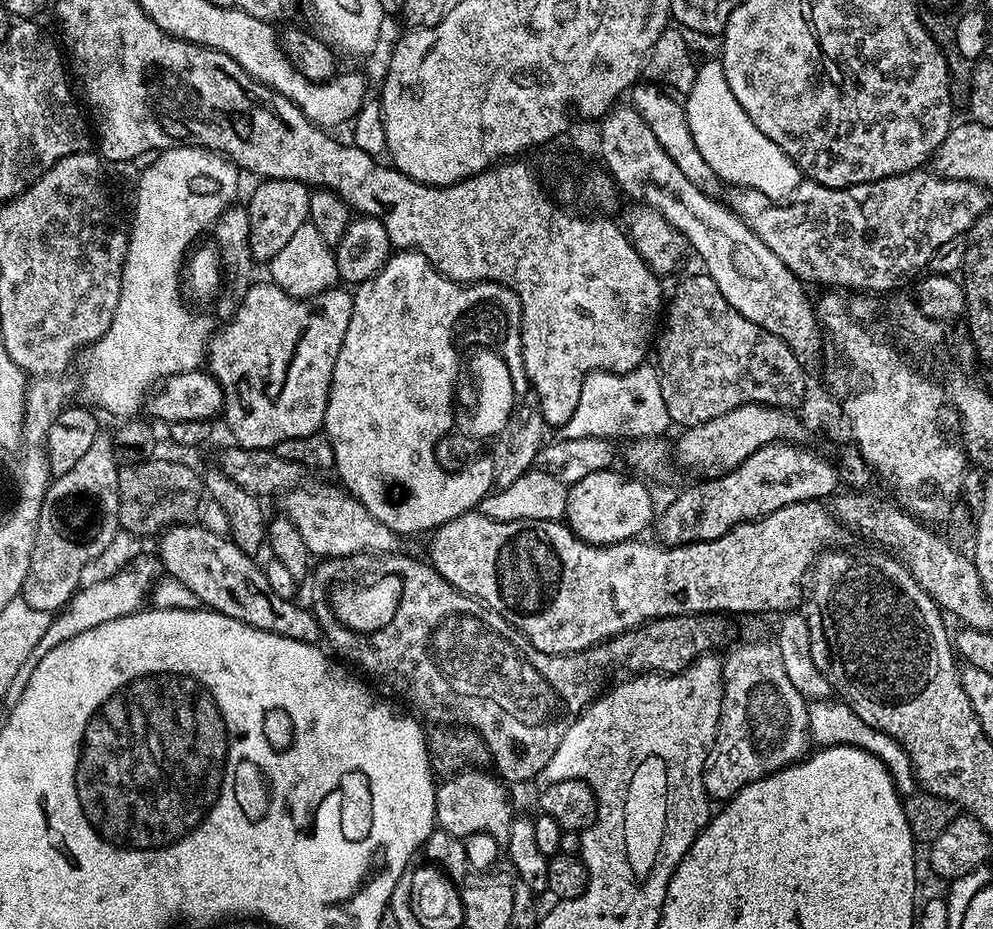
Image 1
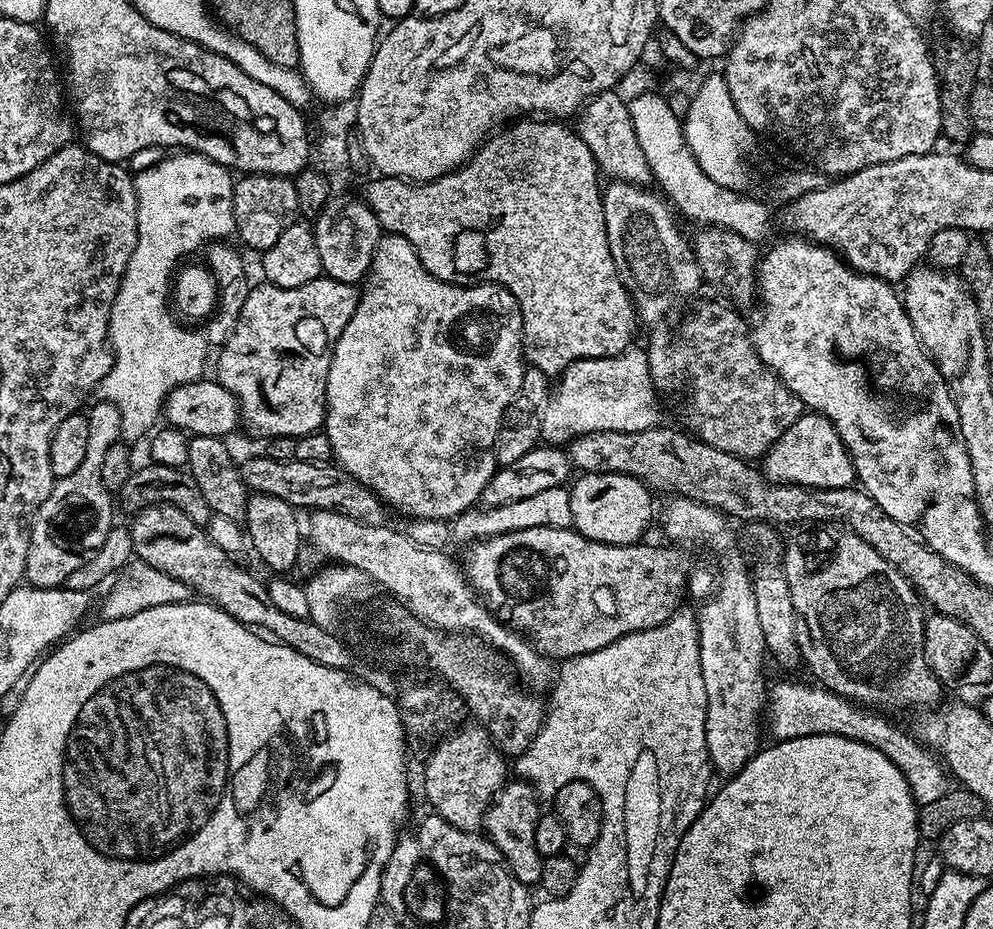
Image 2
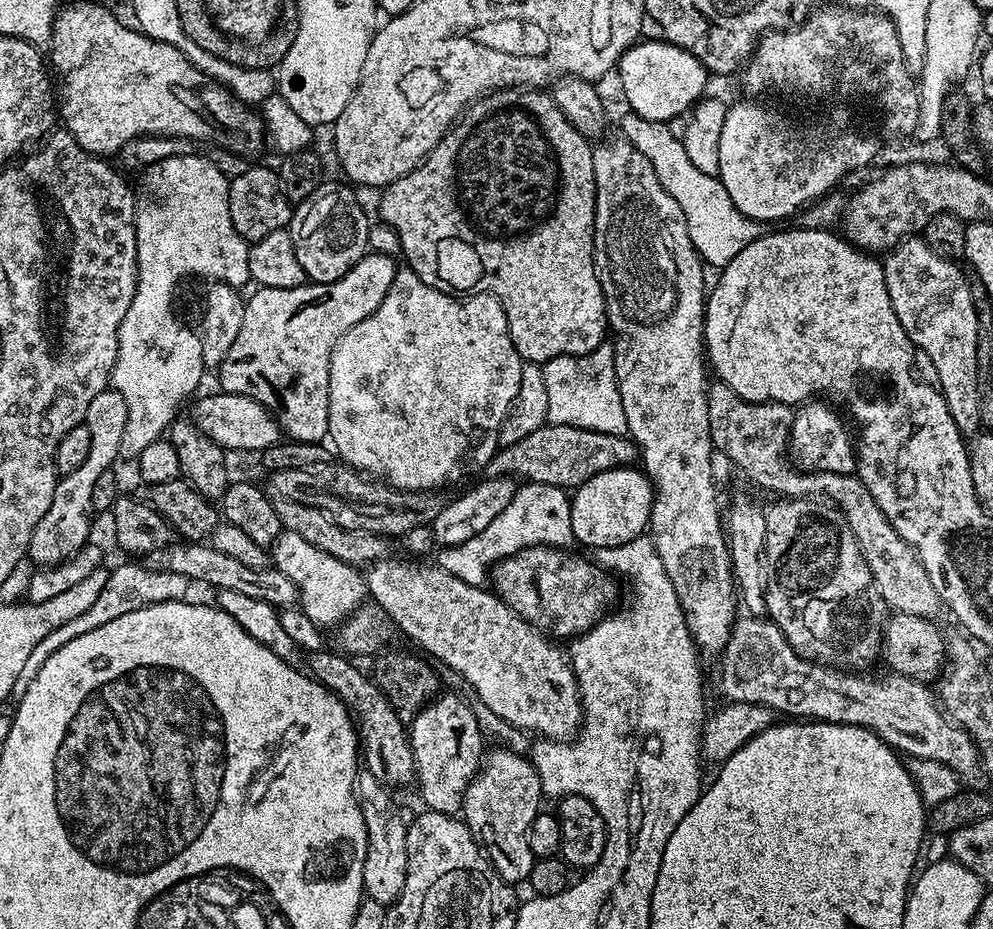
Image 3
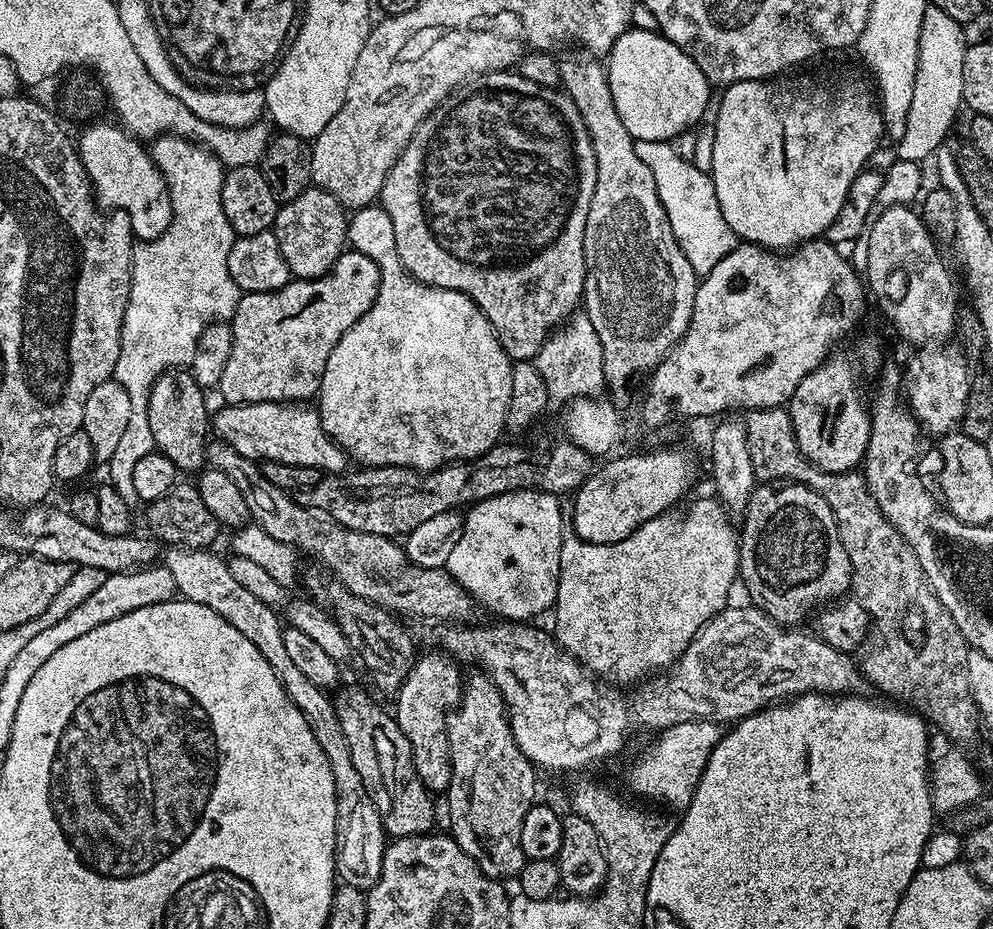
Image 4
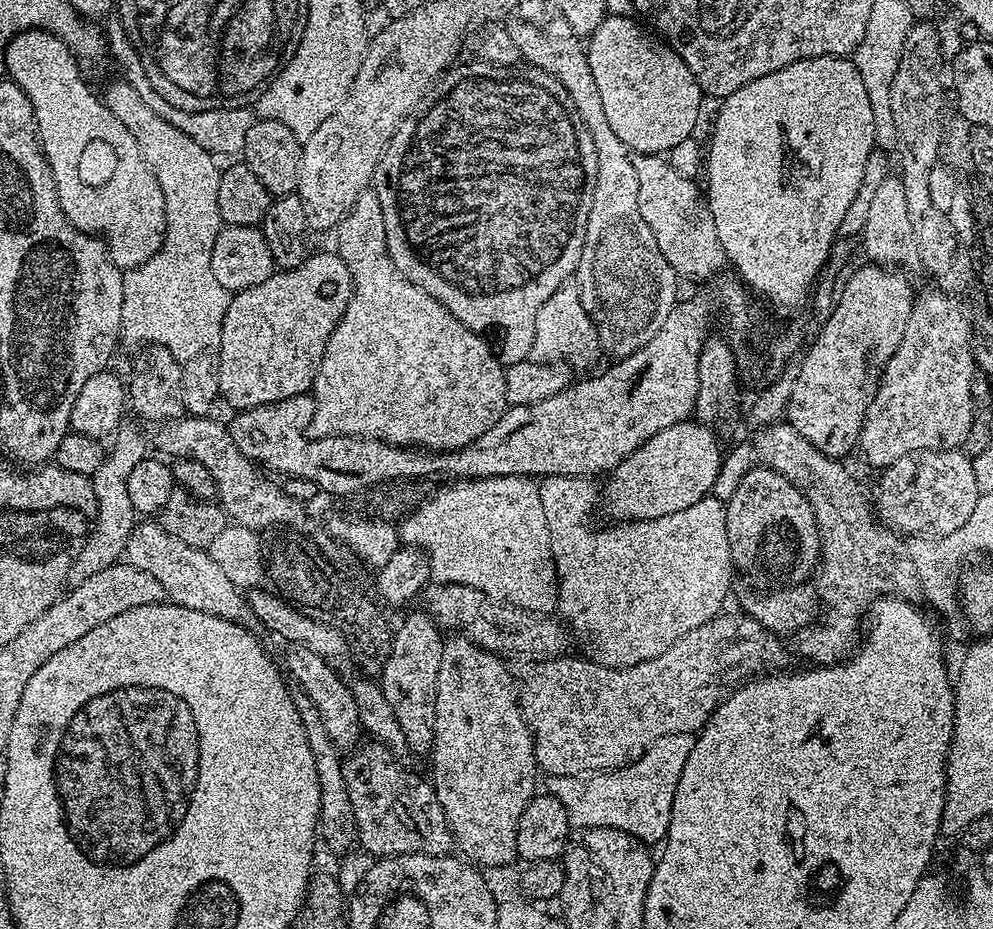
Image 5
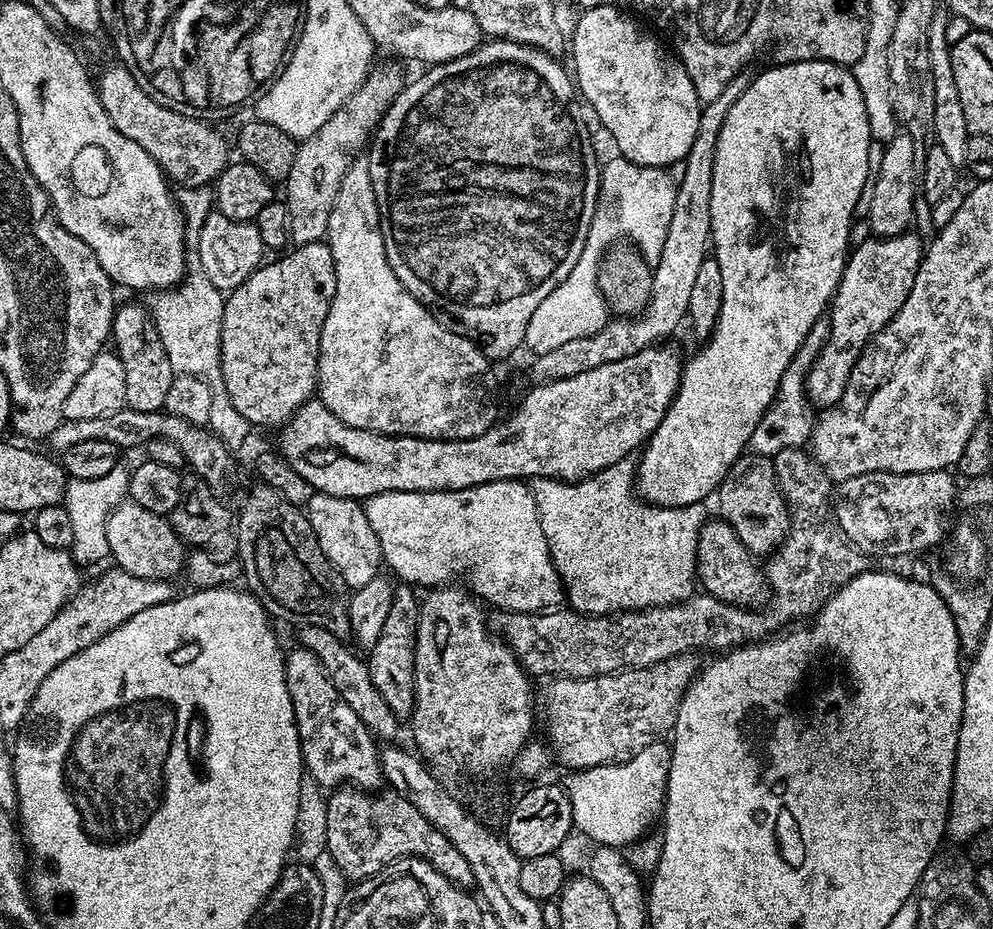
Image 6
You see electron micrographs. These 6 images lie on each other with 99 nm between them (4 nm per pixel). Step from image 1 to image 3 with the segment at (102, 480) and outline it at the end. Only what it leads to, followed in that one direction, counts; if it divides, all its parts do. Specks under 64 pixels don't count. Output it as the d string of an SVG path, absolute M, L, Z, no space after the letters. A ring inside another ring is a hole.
M109 386L98 394L98 398L94 398L94 402L90 402L90 410L86 410L84 415L84 425L90 430L90 458L86 458L86 462L82 462L82 466L78 466L78 470L74 470L74 474L69 476L60 476L56 481L56 489L54 490L54 498L50 502L50 510L46 510L46 514L42 514L42 522L38 522L38 526L34 526L34 534L30 538L30 546L28 547L27 559L33 560L36 566L51 566L53 564L61 564L63 560L69 560L71 556L75 556L85 544L89 543L92 532L92 518L94 518L92 493L94 491L94 482L98 482L98 477L103 472L109 471L112 459L120 456L120 447L122 446L122 434L126 430L126 398L122 398L122 394L118 394L115 388Z

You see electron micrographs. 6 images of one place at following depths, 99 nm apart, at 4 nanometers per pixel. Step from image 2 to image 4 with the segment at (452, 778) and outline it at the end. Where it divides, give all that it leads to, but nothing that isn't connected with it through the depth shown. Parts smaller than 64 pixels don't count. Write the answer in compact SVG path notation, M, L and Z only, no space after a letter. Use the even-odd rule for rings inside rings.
M440 650L428 652L425 656L424 653L417 655L410 674L406 674L400 691L394 697L394 703L396 703L394 715L402 734L406 734L406 738L410 742L410 750L414 758L414 766L418 770L418 778L422 778L422 782L428 788L428 791L433 794L447 793L450 774L452 773L452 755L448 745L448 716L446 711L444 712L444 707L447 704L456 706L460 703L462 675L460 676L460 672L456 667L458 667L457 661Z

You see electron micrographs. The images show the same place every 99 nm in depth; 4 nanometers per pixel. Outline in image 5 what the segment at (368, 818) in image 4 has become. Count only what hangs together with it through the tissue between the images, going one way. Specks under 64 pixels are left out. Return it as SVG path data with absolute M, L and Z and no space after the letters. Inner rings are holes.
M158 522L137 523L124 545L127 563L138 570L146 570L150 578L158 578L158 582L162 582L165 597L171 603L233 620L236 624L255 625L257 619L245 593L226 578L221 561L208 555L212 554L202 548L186 546L186 542L174 538L174 534L166 534L166 530ZM297 691L295 695L293 695L292 701L298 710L298 714L302 718L302 726L306 730L308 745L314 754L314 762L316 763L316 769L318 770L318 782L320 783L319 835L322 837L322 840L325 840L323 843L326 845L329 853L347 853L349 849L352 848L350 847L351 844L355 845L357 843L358 837L356 835L354 814L352 813L352 807L350 806L350 798L346 794L344 765L342 763L341 753L338 751L336 745L333 744L332 739L326 734L326 726L322 726L322 718L318 714L314 702L310 702L310 698L306 693Z

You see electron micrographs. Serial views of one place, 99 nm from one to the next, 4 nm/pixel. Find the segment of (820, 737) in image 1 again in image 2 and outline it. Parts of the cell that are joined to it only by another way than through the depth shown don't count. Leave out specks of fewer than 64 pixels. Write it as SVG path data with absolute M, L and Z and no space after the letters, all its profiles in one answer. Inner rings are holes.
M780 684L773 696L771 693L766 704L766 720L768 716L773 741L803 736L841 736L857 740L886 754L886 758L890 758L890 762L898 766L917 805L935 802L936 799L942 798L942 794L948 792L949 773L942 767L941 761L915 735L907 736L898 725L891 724L884 716L879 716L876 713L879 711L857 706L853 701L839 696L837 692L830 692L823 686L815 687L810 688L806 684Z

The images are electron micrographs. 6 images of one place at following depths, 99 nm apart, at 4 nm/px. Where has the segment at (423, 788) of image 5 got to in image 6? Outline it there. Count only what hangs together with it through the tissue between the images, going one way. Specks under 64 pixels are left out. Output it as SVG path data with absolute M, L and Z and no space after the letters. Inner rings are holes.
M355 786L335 789L327 797L324 809L324 843L348 882L364 880L382 871L391 860L400 862L405 858L430 862L451 884L458 884L465 890L471 889L476 882L470 862L458 854L446 834L432 827L405 796L391 790L369 794Z

